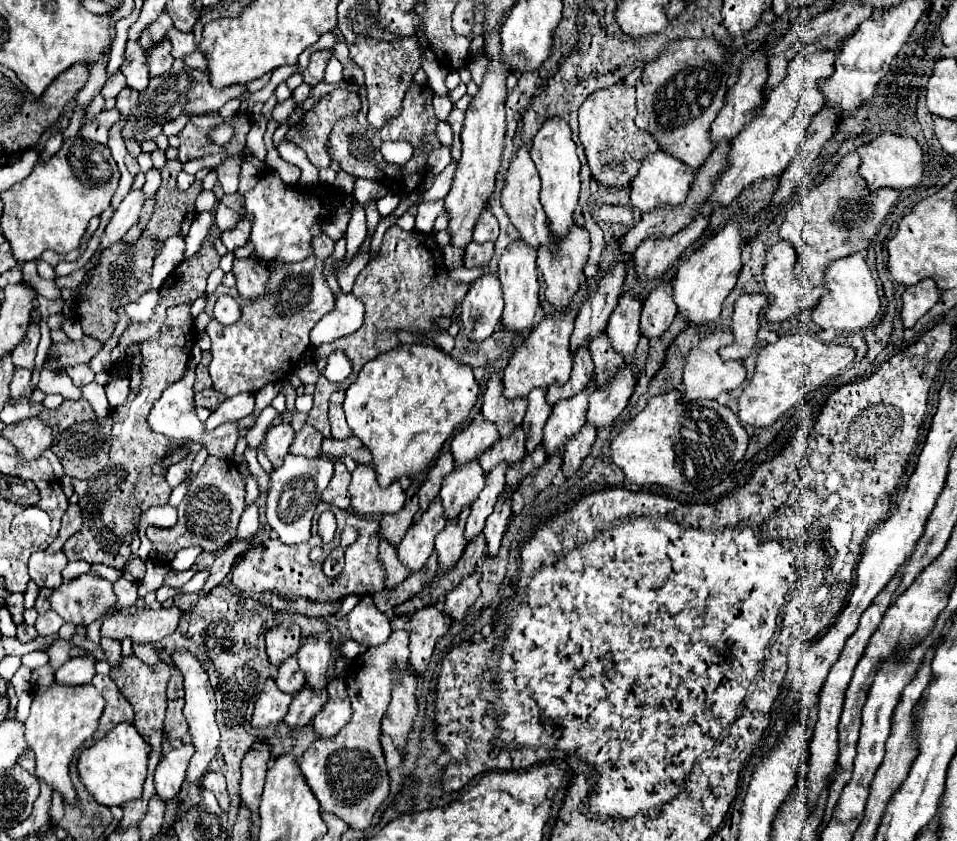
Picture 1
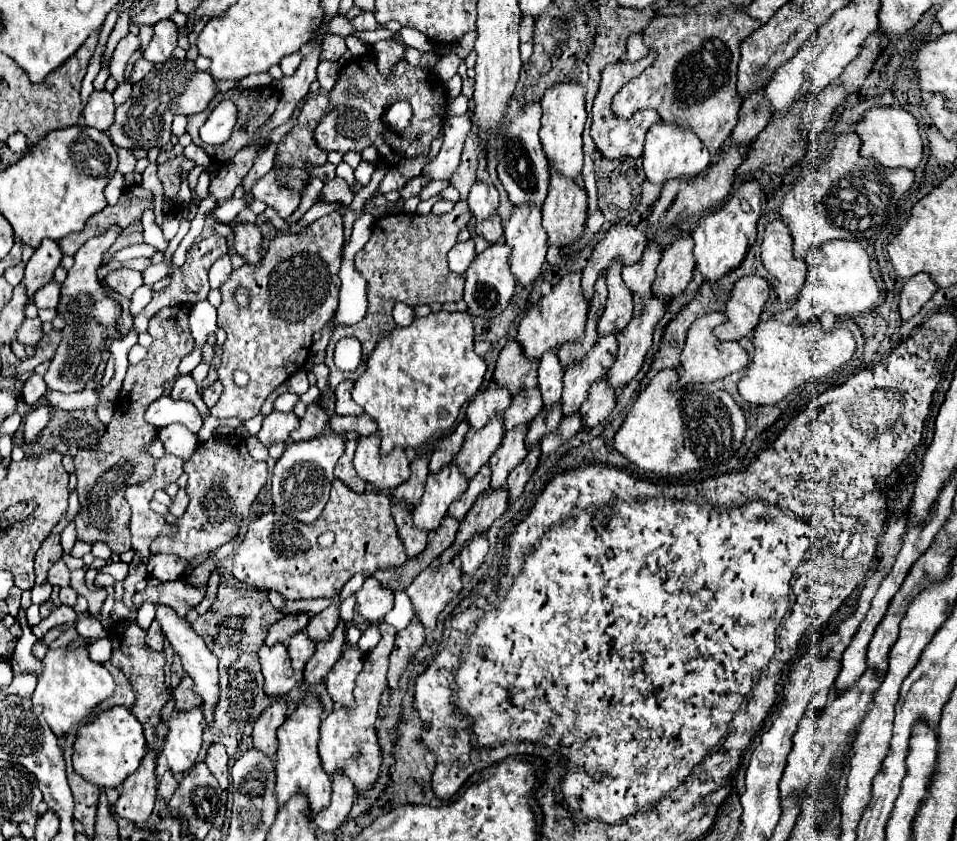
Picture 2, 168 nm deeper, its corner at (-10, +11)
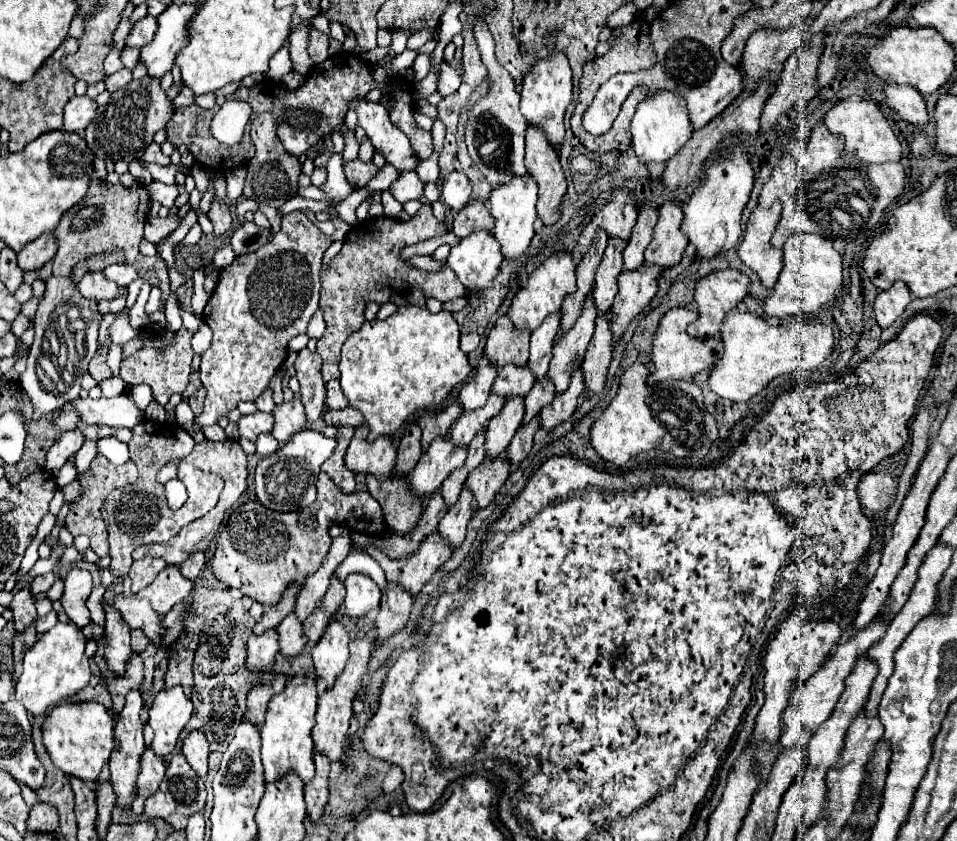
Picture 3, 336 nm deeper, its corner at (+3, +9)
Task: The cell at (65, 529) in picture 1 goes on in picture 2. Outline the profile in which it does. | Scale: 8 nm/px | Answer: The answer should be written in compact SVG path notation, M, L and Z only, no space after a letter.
M63 515L61 521L57 523L57 527L51 531L51 535L41 543L39 551L37 551L37 557L35 557L35 575L37 575L37 581L35 583L45 583L47 579L47 571L49 567L61 559L63 555L63 547L61 547L61 531L69 525L71 521Z

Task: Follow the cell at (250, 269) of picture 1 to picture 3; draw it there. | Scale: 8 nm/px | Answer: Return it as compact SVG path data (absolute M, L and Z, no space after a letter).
M214 197L212 205L210 205L208 219L210 219L212 225L214 225L214 231L226 233L226 231L230 231L230 227L232 227L232 213L230 213L230 207L228 207L222 199L218 199L218 197Z

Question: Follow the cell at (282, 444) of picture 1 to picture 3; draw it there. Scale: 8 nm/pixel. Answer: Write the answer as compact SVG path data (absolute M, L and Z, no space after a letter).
M256 411L252 415L242 415L238 421L238 431L240 437L246 437L250 441L256 441L260 433L268 433L274 427L274 417L270 413Z

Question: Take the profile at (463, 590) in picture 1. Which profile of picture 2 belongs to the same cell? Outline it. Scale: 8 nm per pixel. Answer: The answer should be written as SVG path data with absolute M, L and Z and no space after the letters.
M477 535L469 541L469 545L465 545L459 553L459 567L463 575L475 575L475 571L483 565L485 555L489 551L489 543L483 535Z

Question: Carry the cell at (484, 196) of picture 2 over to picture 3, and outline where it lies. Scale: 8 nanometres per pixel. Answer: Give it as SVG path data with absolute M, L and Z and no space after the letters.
M452 171L440 179L440 199L454 211L460 211L472 197L472 187L462 171Z

